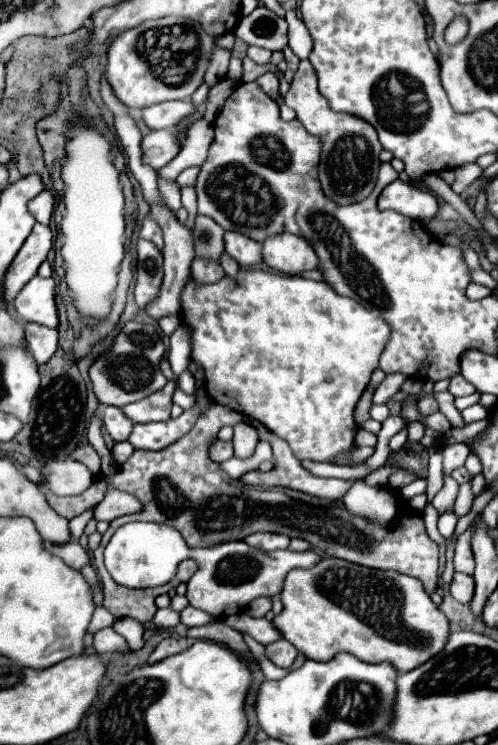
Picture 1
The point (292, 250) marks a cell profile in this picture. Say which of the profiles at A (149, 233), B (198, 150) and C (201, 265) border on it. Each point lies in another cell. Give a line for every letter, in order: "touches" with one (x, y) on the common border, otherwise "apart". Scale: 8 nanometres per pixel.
A: apart
B: apart
C: apart

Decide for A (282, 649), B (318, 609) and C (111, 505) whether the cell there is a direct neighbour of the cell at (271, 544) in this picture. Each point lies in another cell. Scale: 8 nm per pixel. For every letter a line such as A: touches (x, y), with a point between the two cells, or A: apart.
A: apart
B: apart
C: apart

